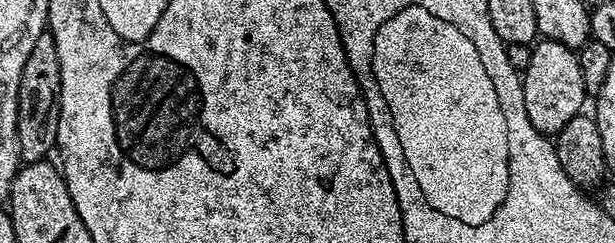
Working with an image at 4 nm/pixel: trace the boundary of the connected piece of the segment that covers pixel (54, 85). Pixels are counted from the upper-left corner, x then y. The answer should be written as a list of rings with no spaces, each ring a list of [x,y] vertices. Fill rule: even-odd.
[[[49,33],[36,37],[28,61],[24,61],[24,73],[18,90],[18,154],[23,164],[41,163],[58,142],[58,94],[60,93],[60,53],[56,53],[56,41]]]

